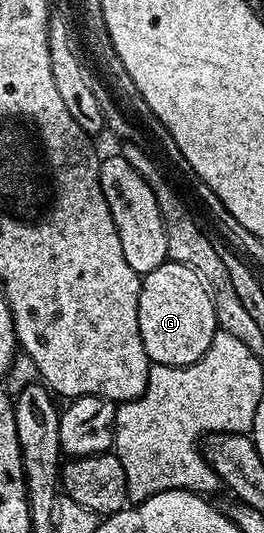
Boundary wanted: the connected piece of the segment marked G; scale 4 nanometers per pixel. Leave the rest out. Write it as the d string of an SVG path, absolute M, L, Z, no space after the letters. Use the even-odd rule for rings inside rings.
M171 260L154 268L154 272L143 275L138 296L138 328L142 332L142 344L148 353L149 363L157 366L189 366L197 362L206 348L210 348L210 340L218 329L214 304L203 280L190 268Z

